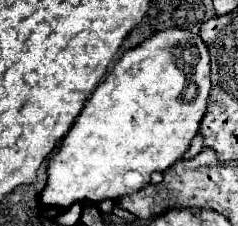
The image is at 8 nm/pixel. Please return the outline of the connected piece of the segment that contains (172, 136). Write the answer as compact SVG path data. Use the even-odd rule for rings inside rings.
M166 28L140 46L128 50L114 70L98 84L84 110L78 114L70 132L60 142L60 150L50 158L46 170L46 186L38 194L42 206L70 208L72 204L96 206L102 200L128 196L150 184L154 172L168 170L190 148L206 112L210 92L210 54L200 36L182 30Z

